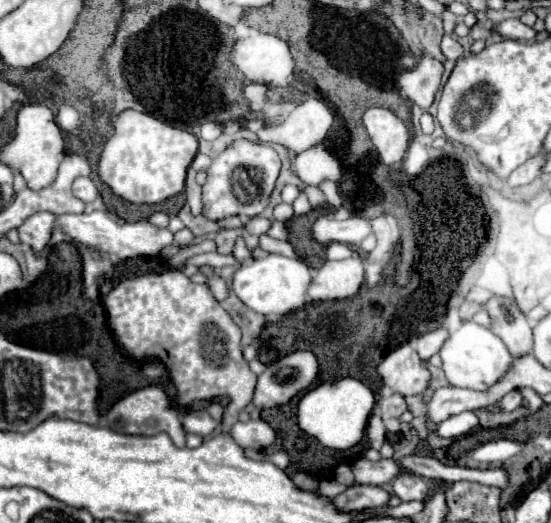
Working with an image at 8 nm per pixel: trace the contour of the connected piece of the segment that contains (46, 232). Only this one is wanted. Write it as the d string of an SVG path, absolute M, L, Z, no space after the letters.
M38 212L34 216L30 216L20 228L20 242L30 246L34 250L36 256L40 256L40 252L46 248L46 244L50 242L52 236L52 224L56 224L56 216L52 212Z

